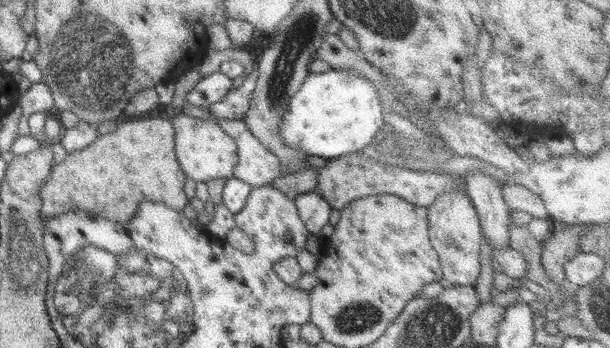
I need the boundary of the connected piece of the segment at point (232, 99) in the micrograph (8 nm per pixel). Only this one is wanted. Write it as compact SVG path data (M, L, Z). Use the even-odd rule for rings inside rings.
M255 67L250 76L245 76L242 86L238 86L236 90L234 89L226 95L224 105L212 104L209 107L211 115L218 120L244 120L246 112L250 110L249 99L257 86L258 76L258 67Z

